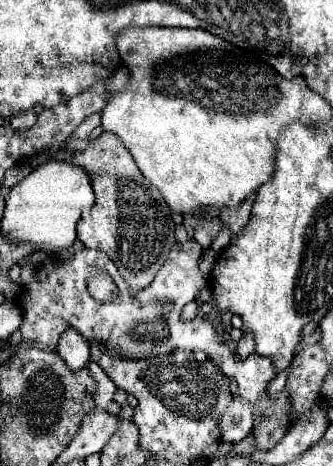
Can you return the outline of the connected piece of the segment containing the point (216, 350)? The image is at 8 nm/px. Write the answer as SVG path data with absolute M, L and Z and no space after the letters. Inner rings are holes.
M187 240L185 244L175 244L169 252L165 264L159 268L153 282L139 290L135 296L129 292L127 282L119 276L113 262L107 258L101 250L83 248L69 256L65 262L61 260L45 260L37 272L35 280L27 286L27 292L21 302L23 310L23 322L21 322L21 334L23 340L37 342L37 348L51 350L57 346L59 336L67 326L73 326L79 334L85 336L87 342L97 340L115 356L121 358L149 358L157 354L171 354L177 348L185 348L191 352L205 352L211 362L217 364L217 368L231 380L237 382L237 398L233 398L233 404L229 406L227 414L223 414L219 428L223 442L239 442L243 440L251 428L255 418L255 402L265 392L269 380L275 376L275 362L269 356L249 354L247 358L239 358L235 352L229 350L225 340L217 334L215 326L203 318L197 316L191 322L181 320L181 310L189 300L197 298L197 292L207 284L207 276L199 270L199 258L203 248L195 240ZM191 250L191 258L185 254ZM105 272L113 278L118 292L113 301L97 302L87 292L87 280L91 274ZM171 300L173 308L169 312L163 312L159 302Z

